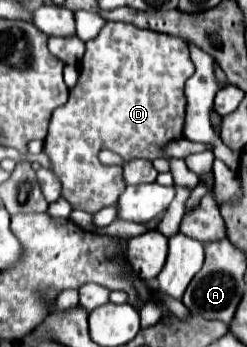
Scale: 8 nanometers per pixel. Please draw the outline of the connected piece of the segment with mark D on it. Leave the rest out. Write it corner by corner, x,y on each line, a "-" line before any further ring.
106,22
94,40
86,42
86,52
80,66
78,84
70,90
64,106
56,108
50,120
48,136
44,140
44,154
50,158
50,170
62,184
62,196
78,210
96,214
106,206
114,206
124,192
122,168
104,166
98,160
100,150
112,150
124,160
162,156
162,148
170,140
182,138
184,130
184,82
194,74
188,44
176,36
164,36
152,30
142,30
126,22

